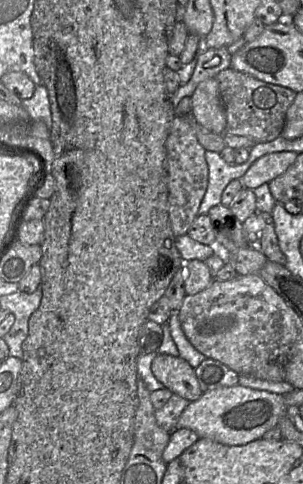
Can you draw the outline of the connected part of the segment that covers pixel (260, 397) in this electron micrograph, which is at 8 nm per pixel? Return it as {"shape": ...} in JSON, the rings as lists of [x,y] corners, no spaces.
{"shape":[[[237,384],[203,392],[198,400],[188,403],[176,428],[191,429],[199,438],[209,438],[224,445],[244,445],[261,438],[284,415],[287,415],[284,395]]]}

